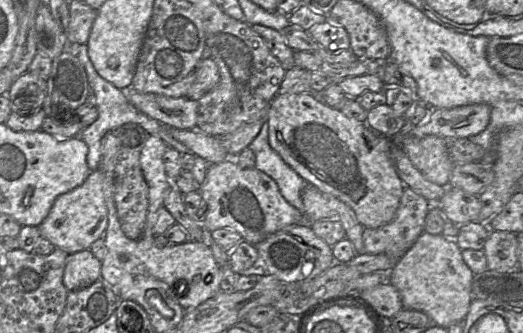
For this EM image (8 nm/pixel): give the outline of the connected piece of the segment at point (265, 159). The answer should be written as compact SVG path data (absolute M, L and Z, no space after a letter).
M264 122L248 146L255 154L254 167L270 176L288 203L303 213L302 192L309 184L270 146L268 129Z

